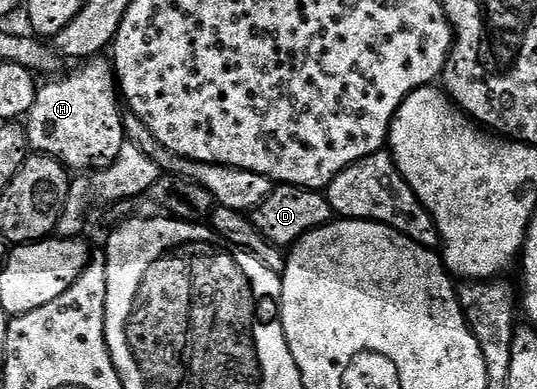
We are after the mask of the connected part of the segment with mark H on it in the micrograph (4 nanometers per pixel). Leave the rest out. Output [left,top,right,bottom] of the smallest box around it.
[24,56,128,172]

